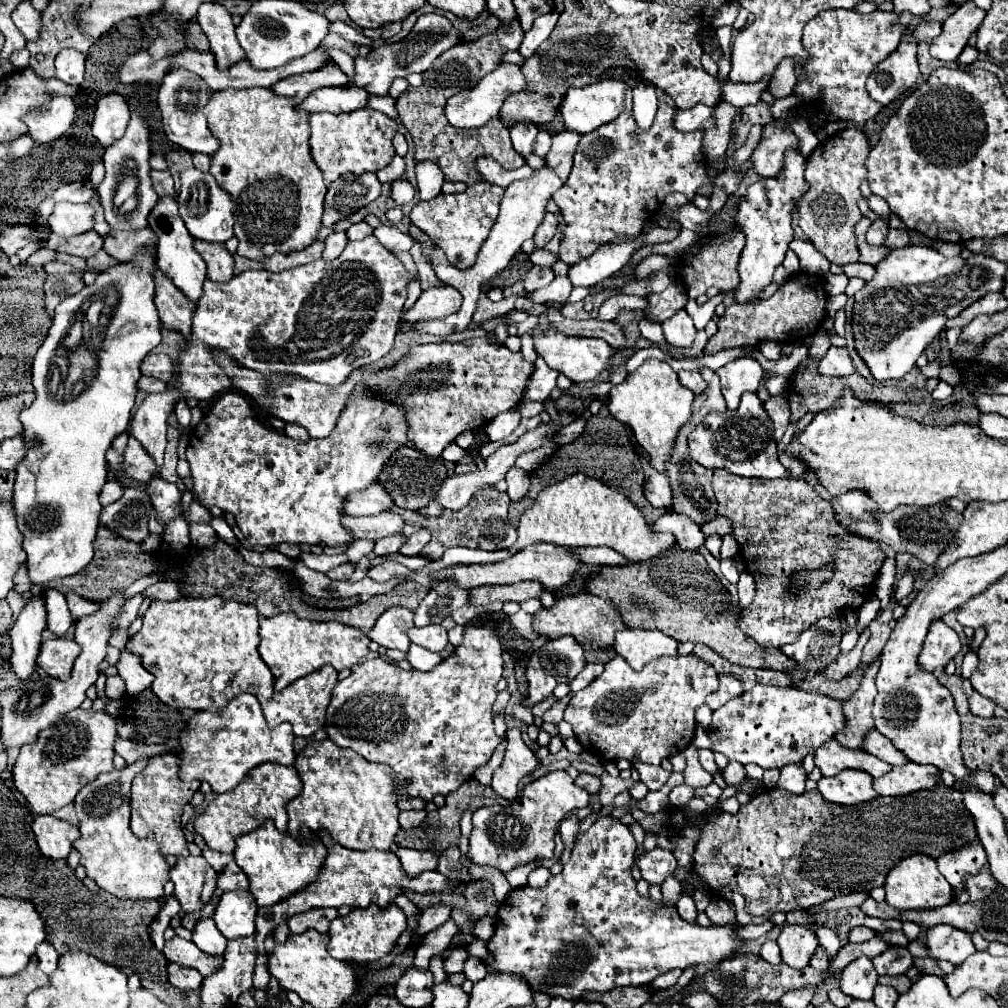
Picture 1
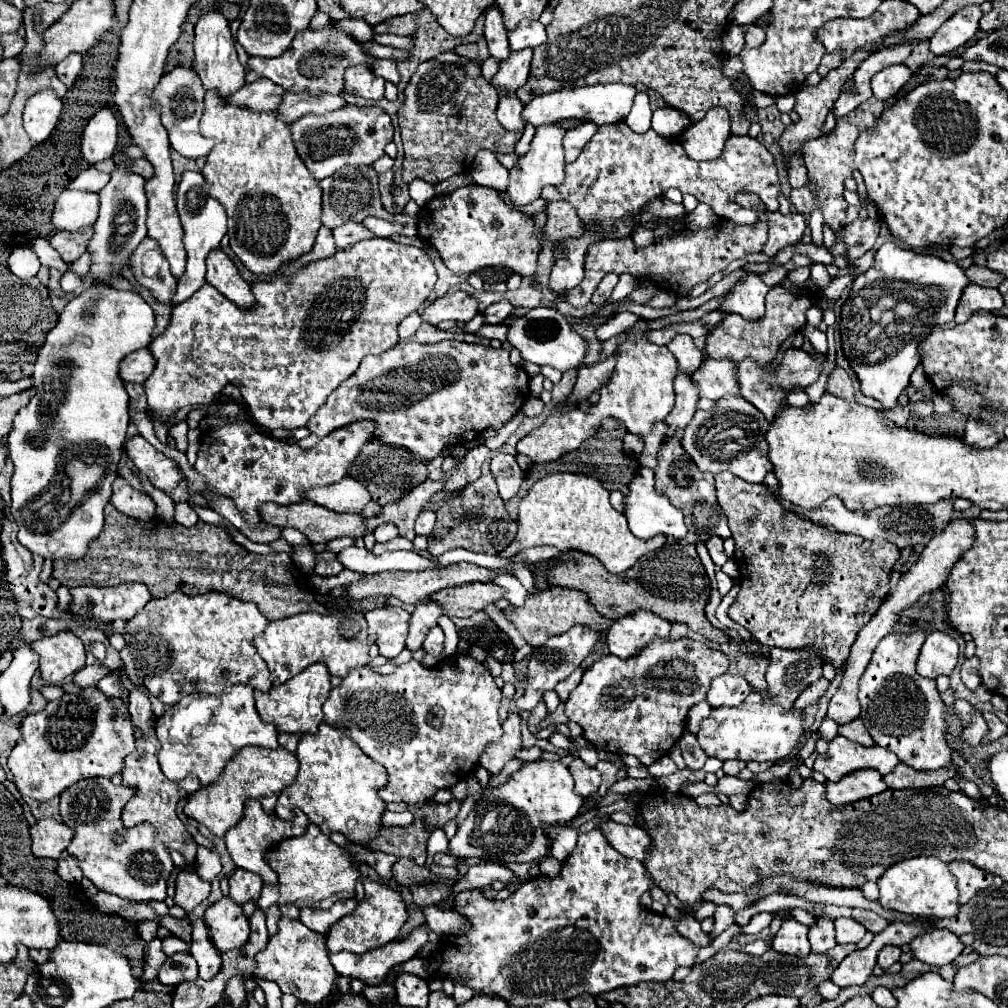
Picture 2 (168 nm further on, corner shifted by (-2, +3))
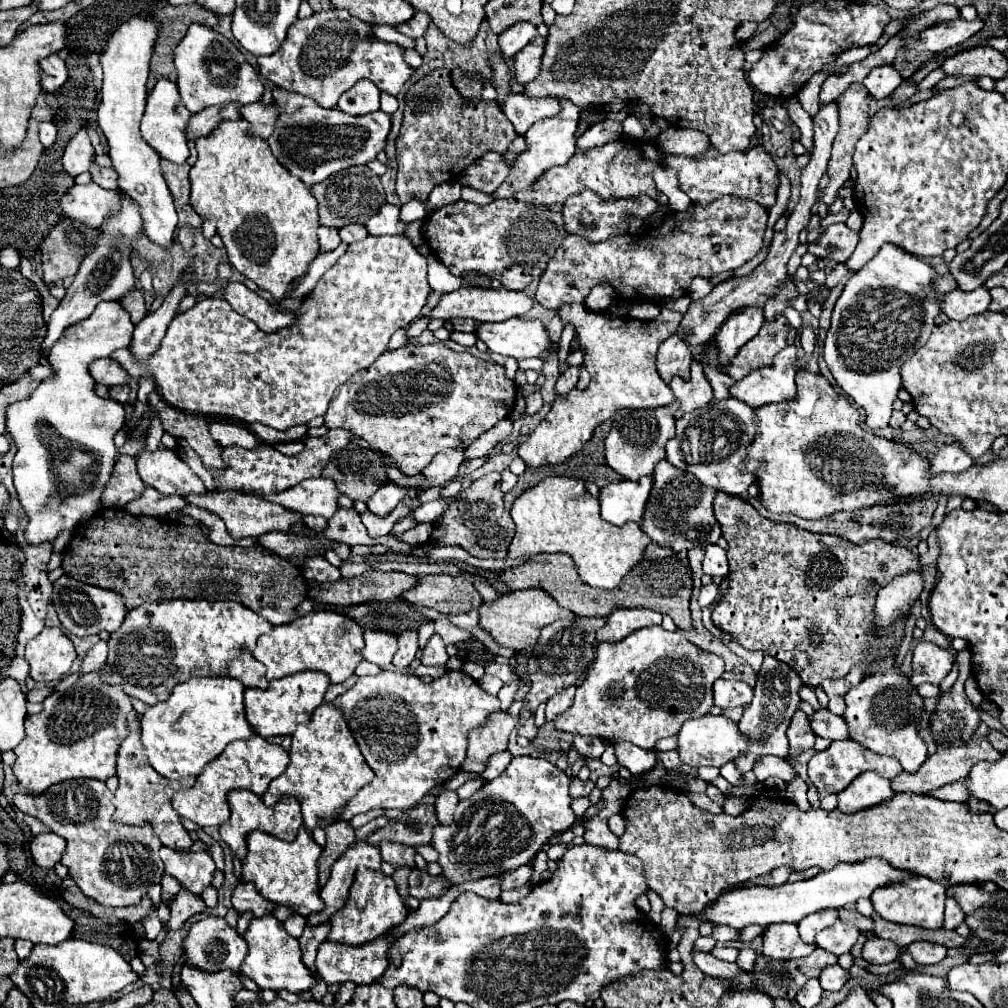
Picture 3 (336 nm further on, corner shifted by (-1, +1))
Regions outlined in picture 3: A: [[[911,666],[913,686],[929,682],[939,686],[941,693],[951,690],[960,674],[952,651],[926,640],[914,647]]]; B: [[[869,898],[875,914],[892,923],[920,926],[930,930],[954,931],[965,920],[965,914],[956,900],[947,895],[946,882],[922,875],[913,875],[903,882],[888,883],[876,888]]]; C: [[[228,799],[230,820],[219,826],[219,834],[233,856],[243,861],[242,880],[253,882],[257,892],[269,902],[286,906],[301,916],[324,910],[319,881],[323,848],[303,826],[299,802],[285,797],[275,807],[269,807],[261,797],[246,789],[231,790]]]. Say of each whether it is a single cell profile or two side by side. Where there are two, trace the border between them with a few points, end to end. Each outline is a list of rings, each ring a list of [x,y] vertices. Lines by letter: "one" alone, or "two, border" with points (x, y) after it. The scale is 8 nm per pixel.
A: two, border (954, 661), (950, 671), (941, 680), (939, 685)
B: two, border (947, 895), (945, 897), (947, 904), (944, 907), (944, 918), (941, 928)
C: two, border (302, 826), (292, 839), (254, 830), (246, 839), (247, 853), (243, 860)

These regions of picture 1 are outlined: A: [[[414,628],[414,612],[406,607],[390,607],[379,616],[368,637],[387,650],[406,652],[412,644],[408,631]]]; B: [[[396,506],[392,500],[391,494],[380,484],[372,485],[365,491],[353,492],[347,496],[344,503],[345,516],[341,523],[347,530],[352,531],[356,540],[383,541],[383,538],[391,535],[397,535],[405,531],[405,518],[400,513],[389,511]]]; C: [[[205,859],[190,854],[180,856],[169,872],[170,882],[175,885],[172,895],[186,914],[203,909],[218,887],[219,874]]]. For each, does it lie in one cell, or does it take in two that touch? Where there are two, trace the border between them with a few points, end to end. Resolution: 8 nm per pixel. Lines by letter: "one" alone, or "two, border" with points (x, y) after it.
A: one
B: two, border (388, 511), (385, 510), (372, 515), (346, 514)
C: one

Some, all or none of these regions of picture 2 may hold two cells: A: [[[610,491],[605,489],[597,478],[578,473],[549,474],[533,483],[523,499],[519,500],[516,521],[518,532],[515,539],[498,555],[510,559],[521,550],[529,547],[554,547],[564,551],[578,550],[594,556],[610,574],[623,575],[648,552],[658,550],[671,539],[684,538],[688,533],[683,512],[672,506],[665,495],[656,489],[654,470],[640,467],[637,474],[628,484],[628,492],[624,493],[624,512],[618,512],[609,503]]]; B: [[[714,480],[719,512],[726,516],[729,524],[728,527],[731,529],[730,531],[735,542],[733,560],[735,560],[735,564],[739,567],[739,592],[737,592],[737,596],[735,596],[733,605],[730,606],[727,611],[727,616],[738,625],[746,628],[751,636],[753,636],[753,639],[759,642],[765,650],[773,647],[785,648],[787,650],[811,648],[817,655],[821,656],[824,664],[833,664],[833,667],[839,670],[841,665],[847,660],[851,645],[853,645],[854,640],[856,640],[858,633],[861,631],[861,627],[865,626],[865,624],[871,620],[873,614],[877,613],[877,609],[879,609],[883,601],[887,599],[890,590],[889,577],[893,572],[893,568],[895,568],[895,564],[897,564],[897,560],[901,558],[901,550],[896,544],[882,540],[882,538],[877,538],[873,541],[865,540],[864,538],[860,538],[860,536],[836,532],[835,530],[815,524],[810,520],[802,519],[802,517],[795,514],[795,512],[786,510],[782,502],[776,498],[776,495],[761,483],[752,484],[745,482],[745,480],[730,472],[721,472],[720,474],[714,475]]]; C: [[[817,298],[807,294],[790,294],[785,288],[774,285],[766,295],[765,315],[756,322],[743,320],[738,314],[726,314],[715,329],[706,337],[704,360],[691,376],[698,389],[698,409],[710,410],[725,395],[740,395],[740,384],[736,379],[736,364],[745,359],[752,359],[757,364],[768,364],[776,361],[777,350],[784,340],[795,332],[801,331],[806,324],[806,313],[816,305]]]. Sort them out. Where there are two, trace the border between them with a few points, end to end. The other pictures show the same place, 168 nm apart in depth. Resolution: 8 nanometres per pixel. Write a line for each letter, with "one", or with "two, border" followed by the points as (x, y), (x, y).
A: two, border (623, 513), (628, 529), (640, 539), (646, 539), (657, 533), (663, 533), (669, 539)
B: one
C: two, border (705, 356), (715, 359), (729, 359), (735, 364)

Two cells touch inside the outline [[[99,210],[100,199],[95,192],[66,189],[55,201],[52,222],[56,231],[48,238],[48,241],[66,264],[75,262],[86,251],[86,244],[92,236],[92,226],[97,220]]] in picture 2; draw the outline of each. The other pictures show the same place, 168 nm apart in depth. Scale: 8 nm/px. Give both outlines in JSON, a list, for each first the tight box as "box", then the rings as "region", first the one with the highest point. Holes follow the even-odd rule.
[{"box":[52,189,99,231],"region":[[[66,189],[55,201],[52,222],[56,231],[80,231],[93,226],[99,210],[98,193]]]},{"box":[49,227,92,264],"region":[[[92,227],[81,228],[80,231],[55,231],[50,238],[49,244],[57,250],[61,259],[66,264],[75,262],[86,251],[86,244],[92,236]]]}]

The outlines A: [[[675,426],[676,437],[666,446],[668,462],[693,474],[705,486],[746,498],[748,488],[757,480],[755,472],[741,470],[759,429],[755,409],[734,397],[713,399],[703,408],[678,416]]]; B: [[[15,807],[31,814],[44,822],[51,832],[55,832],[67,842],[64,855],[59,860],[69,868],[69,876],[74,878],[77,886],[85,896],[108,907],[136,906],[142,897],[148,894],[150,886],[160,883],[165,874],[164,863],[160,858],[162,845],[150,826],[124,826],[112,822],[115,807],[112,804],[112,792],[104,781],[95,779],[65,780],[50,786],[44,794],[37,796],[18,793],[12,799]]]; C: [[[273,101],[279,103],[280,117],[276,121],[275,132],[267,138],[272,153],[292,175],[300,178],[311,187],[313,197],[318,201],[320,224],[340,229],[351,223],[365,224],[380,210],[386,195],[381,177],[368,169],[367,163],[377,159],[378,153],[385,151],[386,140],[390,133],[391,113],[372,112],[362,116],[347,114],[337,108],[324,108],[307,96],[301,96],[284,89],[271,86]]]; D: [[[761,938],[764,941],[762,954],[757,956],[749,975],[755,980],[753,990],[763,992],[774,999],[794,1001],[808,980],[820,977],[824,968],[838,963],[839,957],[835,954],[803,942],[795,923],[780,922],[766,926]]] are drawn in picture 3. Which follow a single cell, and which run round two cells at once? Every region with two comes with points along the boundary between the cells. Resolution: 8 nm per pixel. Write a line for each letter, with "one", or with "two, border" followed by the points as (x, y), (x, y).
A: one
B: one
C: two, border (366, 165), (356, 164), (339, 169), (310, 186)
D: two, border (816, 946), (807, 955), (791, 959), (774, 959), (762, 954)

